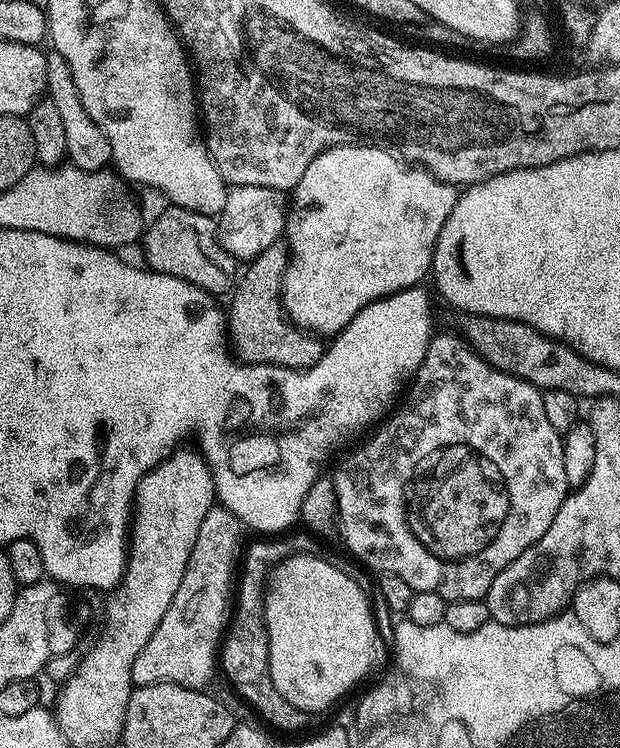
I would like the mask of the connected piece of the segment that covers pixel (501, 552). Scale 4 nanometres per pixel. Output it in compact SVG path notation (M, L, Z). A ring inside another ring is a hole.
M437 331L432 341L428 343L426 358L422 358L415 376L410 381L410 387L403 397L404 405L400 409L397 407L367 437L369 440L361 448L354 449L337 466L336 472L331 473L336 491L335 523L338 525L338 532L340 528L340 536L344 539L345 546L366 567L373 568L376 574L394 574L402 578L402 582L406 582L406 586L410 586L413 592L433 592L449 602L484 600L494 578L498 578L498 574L502 574L502 570L506 570L506 566L510 566L510 562L514 562L518 554L534 546L534 542L538 542L538 538L542 538L542 534L550 530L550 522L554 522L554 514L558 514L562 502L570 491L566 482L566 469L562 462L564 445L562 434L554 430L554 426L550 426L550 422L546 419L546 410L542 407L543 397L543 391L530 382L506 374L488 364L463 335L456 333L455 336L452 332Z

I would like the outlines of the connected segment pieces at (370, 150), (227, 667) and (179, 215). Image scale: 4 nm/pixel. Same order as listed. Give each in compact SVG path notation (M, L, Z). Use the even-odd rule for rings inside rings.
M340 144L336 148L326 150L306 166L306 174L302 178L290 196L290 211L288 214L288 227L286 239L290 249L288 269L284 275L284 309L297 325L314 331L318 334L335 334L341 332L361 310L370 306L375 300L381 300L383 296L393 296L407 288L415 288L421 283L423 276L427 277L432 270L432 259L438 238L442 234L442 226L446 226L446 218L456 205L457 189L440 180L426 168L413 166L405 162L401 157L391 153L386 148L378 148L371 144Z
M307 530L296 531L256 538L249 548L247 545L243 549L242 559L238 564L238 583L234 588L234 611L218 649L219 671L224 671L233 690L265 720L263 723L269 729L277 728L280 732L300 732L310 720L309 713L298 710L298 706L290 706L290 702L286 702L286 698L278 694L270 678L270 646L264 621L264 581L273 566L281 564L287 556L317 555L317 537Z
M168 206L165 209L165 212L153 224L151 221L147 225L142 237L144 256L148 259L146 261L147 267L154 272L170 274L174 278L182 278L217 298L223 297L223 292L225 294L231 293L238 280L238 261L220 245L220 237L216 234L217 221L213 217L204 216L194 210L186 210L175 206Z

